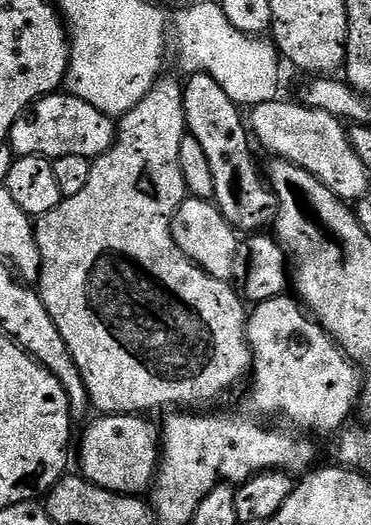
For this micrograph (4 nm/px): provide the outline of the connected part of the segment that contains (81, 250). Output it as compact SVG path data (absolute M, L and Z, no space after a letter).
M179 79L165 80L154 86L139 103L116 125L117 139L105 153L98 156L91 166L91 175L87 187L74 196L66 196L55 210L43 214L35 224L37 246L41 255L41 274L39 277L39 295L47 306L47 314L59 326L59 334L63 334L63 342L67 342L67 350L71 350L71 358L75 366L79 366L79 374L87 386L92 407L101 414L149 414L152 408L169 408L165 410L193 410L197 404L209 404L217 400L228 388L233 388L241 379L251 372L251 353L249 337L245 334L247 323L247 304L232 287L232 283L216 280L206 274L199 265L187 259L183 250L177 248L173 237L173 213L185 199L185 183L183 170L179 166L179 146L183 146L183 138L187 135L185 127L185 111L183 110L183 84Z

